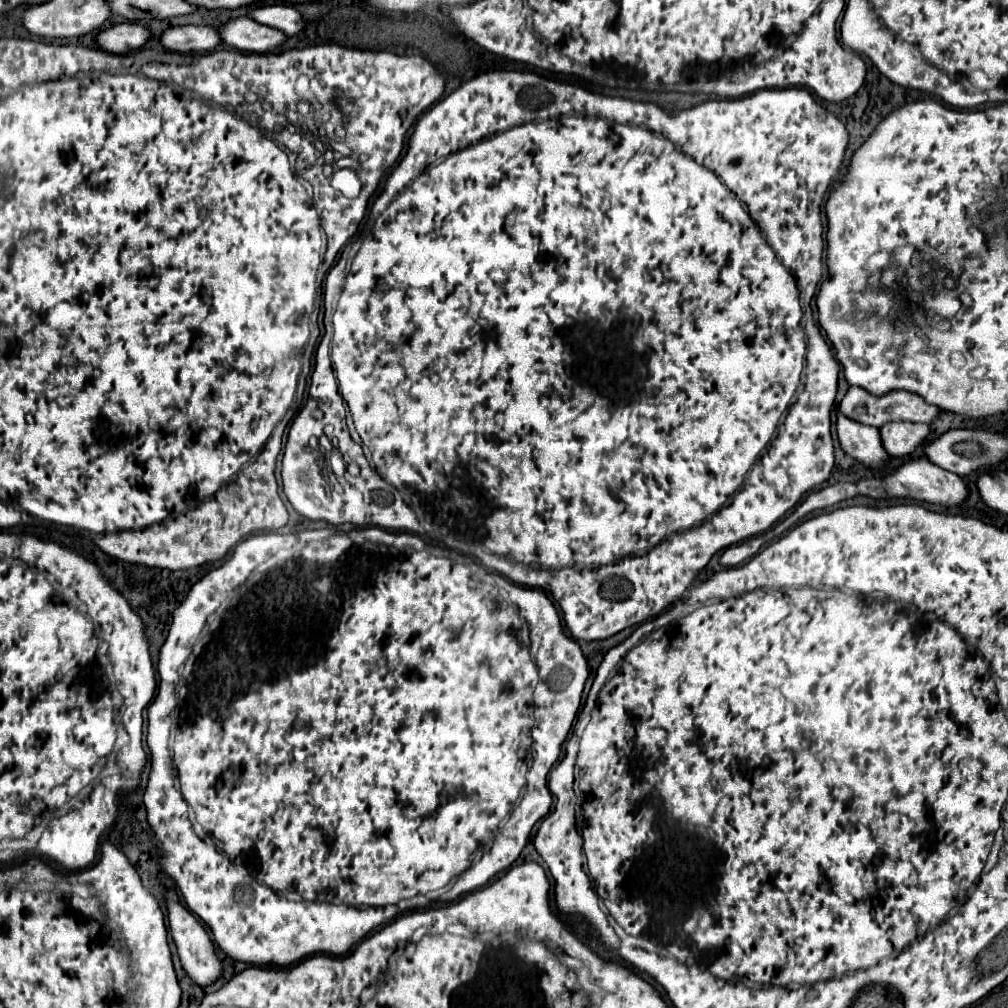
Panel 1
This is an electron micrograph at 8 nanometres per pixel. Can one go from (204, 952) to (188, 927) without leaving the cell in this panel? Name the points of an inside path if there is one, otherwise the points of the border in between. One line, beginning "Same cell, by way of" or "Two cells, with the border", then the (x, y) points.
Same cell, by way of (195, 940)

